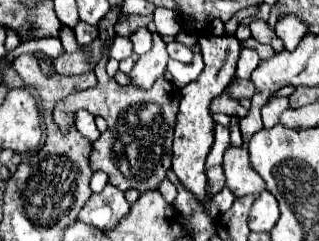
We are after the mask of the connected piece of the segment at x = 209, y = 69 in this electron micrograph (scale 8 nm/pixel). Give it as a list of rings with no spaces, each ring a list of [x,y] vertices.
[[[205,33],[198,38],[198,44],[202,48],[204,70],[198,76],[196,82],[190,82],[182,90],[180,100],[180,112],[176,118],[176,132],[174,132],[174,146],[172,146],[172,170],[180,178],[180,182],[194,192],[194,196],[204,202],[206,194],[206,176],[204,176],[204,162],[206,156],[214,144],[214,120],[210,114],[210,102],[224,92],[224,88],[234,80],[236,76],[236,62],[240,54],[240,42],[232,34],[214,36],[212,33]]]

